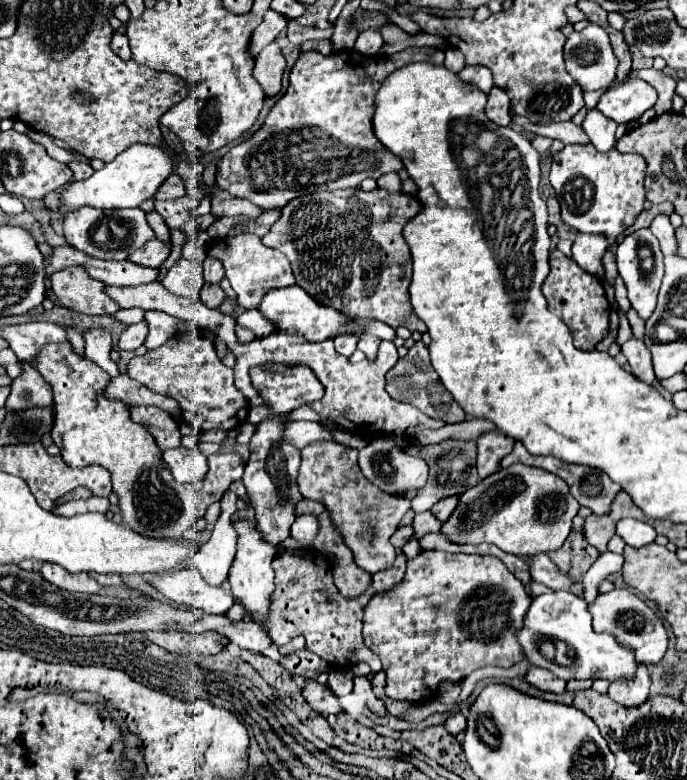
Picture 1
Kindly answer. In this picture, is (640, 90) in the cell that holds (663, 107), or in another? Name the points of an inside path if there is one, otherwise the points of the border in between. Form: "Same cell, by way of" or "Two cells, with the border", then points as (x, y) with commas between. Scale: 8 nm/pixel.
Two cells, with the border (630, 76), (640, 77), (641, 79), (647, 81), (647, 83), (650, 83), (655, 88), (655, 91), (657, 91), (658, 93), (658, 99), (654, 107)

